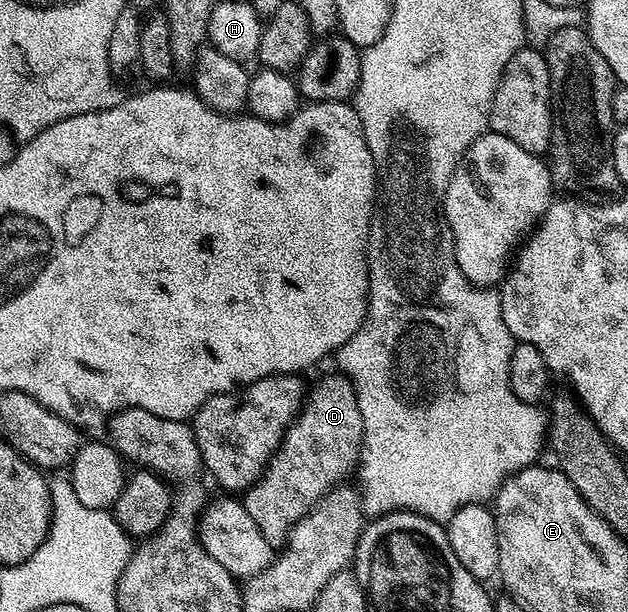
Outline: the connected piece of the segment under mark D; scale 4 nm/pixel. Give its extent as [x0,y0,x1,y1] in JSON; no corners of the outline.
[241,374,364,548]

